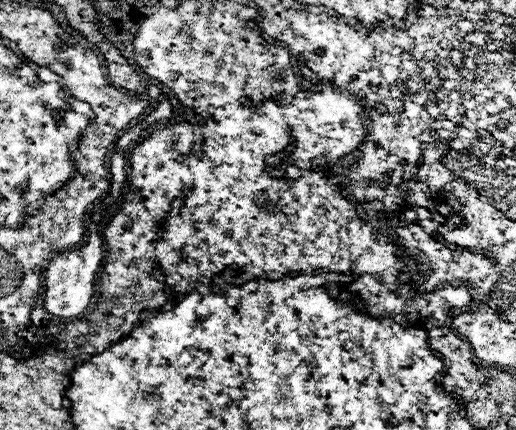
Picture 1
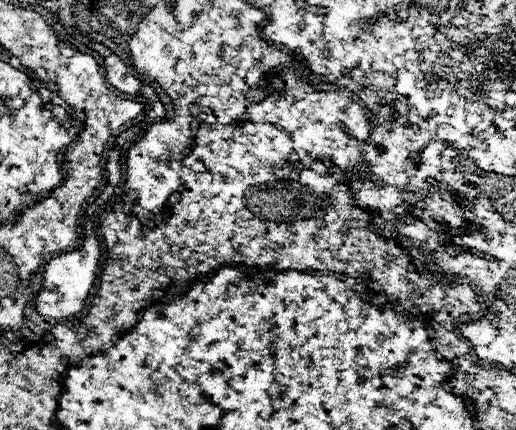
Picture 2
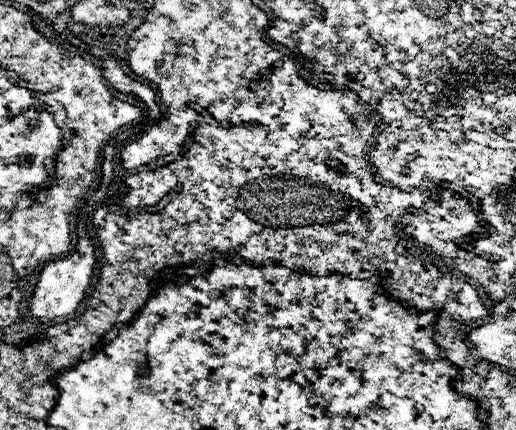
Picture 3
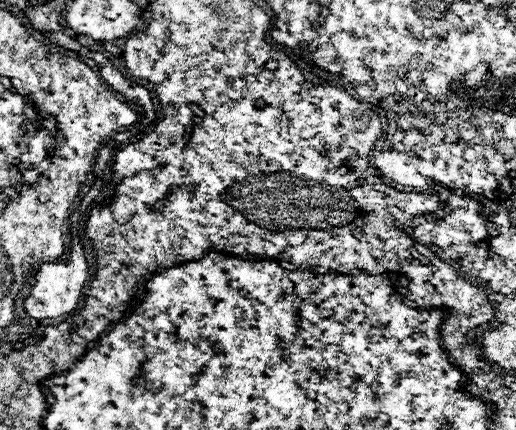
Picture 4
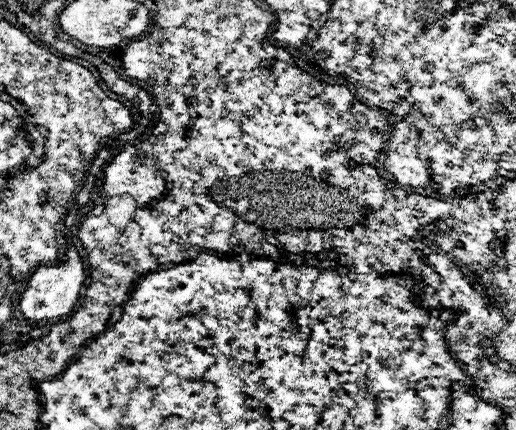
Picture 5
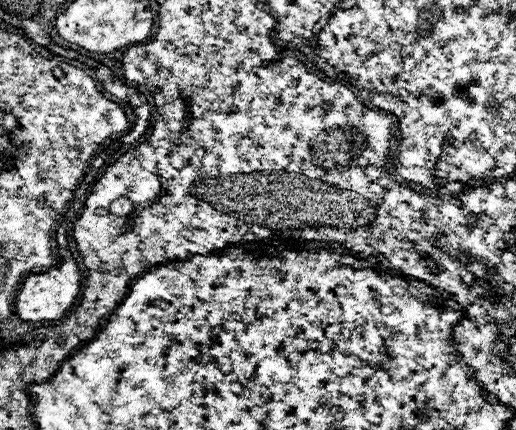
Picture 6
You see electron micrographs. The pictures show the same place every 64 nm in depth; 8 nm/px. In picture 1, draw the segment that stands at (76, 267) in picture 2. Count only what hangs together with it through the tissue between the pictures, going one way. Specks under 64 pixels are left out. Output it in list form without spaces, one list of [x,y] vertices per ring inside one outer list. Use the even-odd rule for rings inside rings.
[[[90,234],[86,240],[86,246],[72,252],[64,252],[60,256],[54,256],[46,268],[46,292],[44,292],[44,310],[54,316],[62,318],[74,318],[82,314],[90,298],[94,294],[94,278],[100,266],[100,260],[104,256],[102,250],[102,238],[100,234]]]

